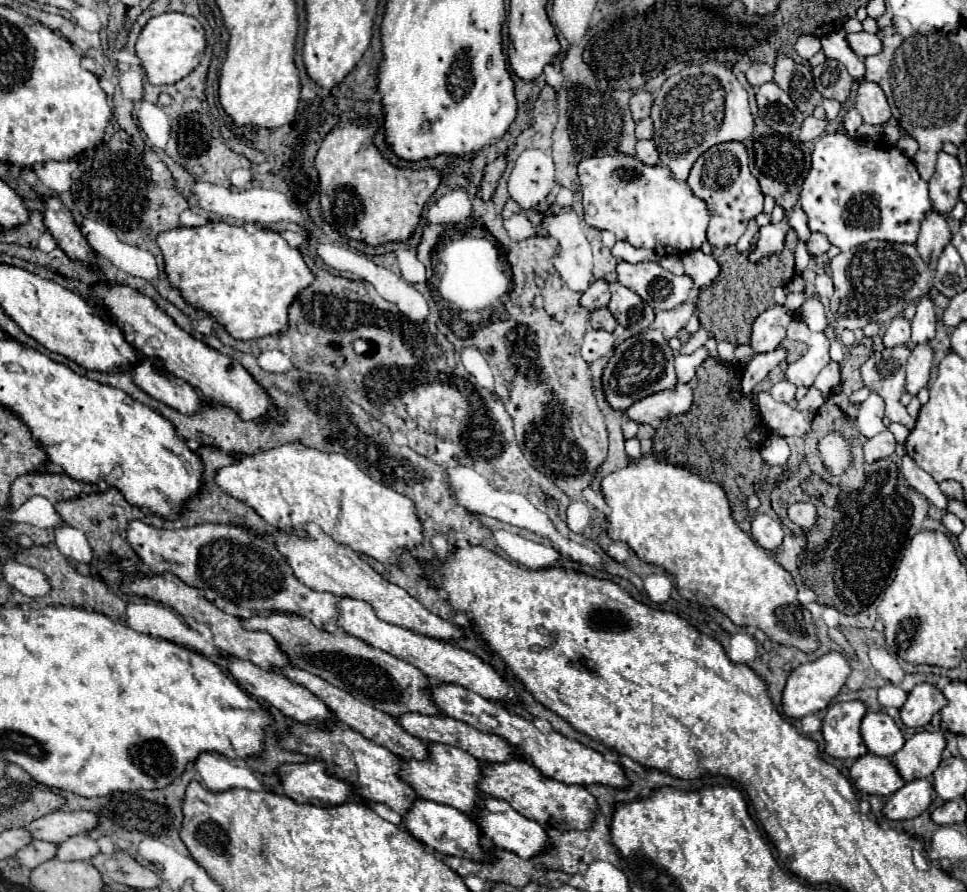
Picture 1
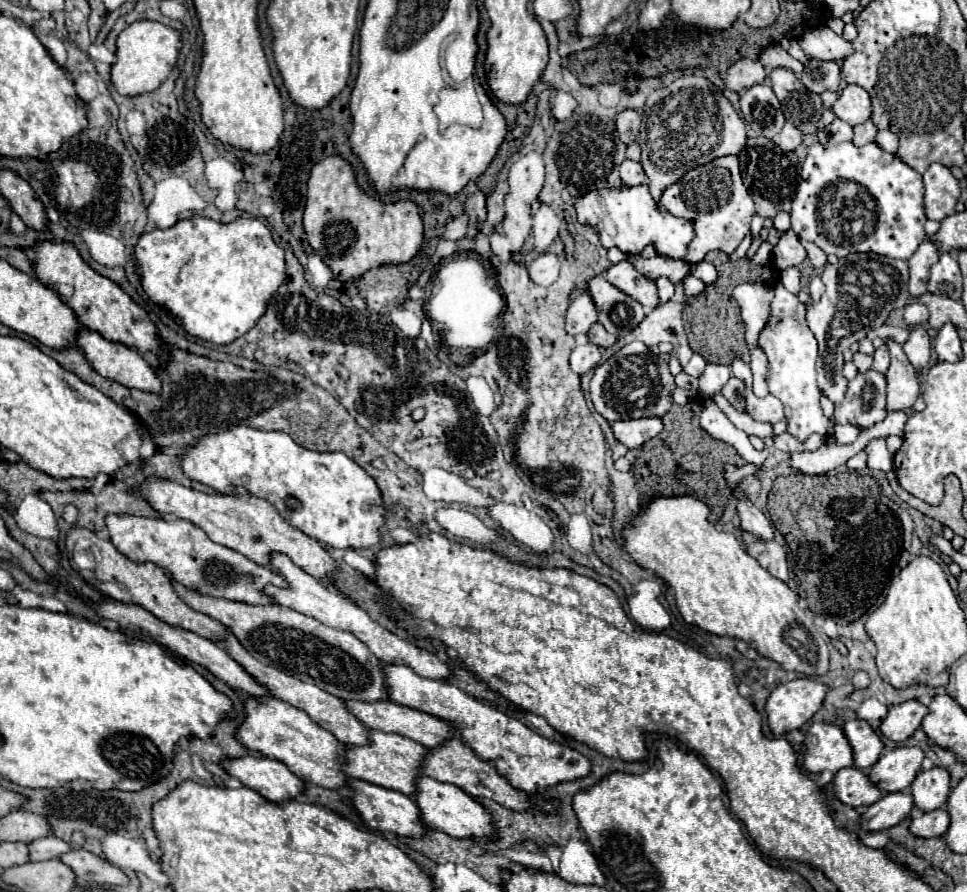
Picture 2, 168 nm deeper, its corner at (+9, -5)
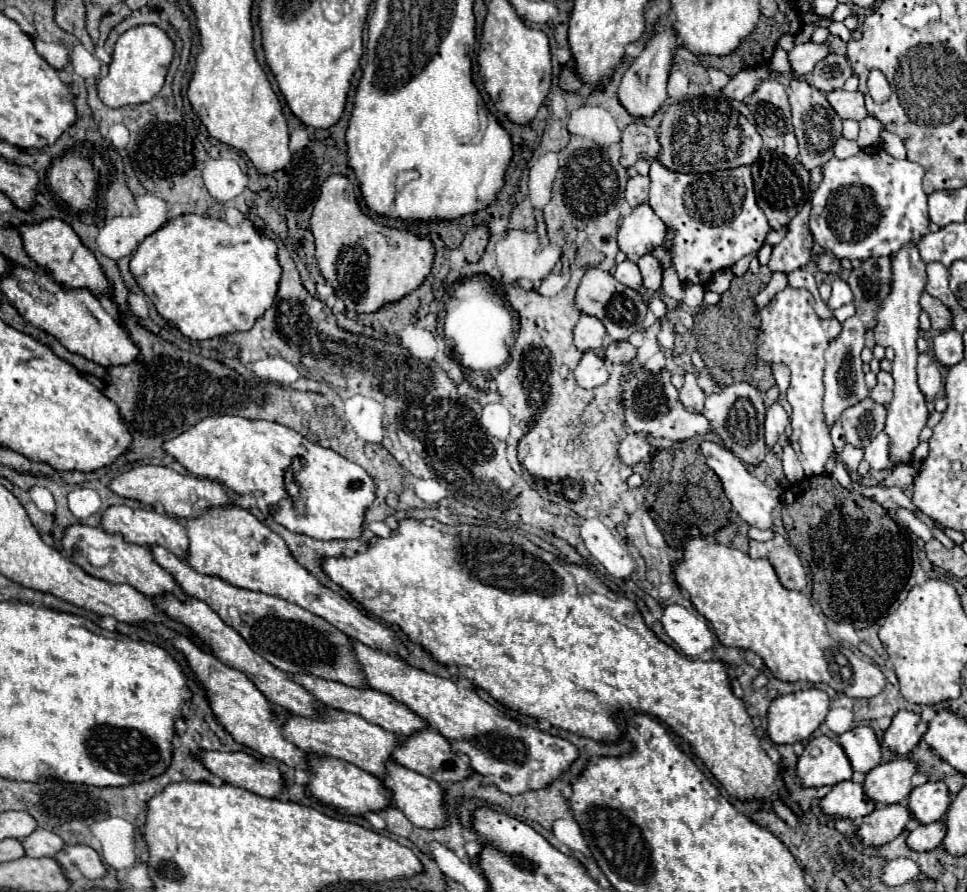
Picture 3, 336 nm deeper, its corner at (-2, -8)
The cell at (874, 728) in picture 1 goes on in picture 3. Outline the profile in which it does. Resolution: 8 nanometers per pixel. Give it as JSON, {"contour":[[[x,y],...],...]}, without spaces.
{"contour":[[[855,726],[853,730],[839,736],[839,744],[851,760],[855,772],[869,774],[881,764],[881,744],[871,726]]]}

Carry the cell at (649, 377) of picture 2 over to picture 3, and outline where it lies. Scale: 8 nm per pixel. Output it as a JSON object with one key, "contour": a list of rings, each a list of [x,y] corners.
{"contour":[[[645,368],[631,370],[623,374],[621,380],[621,412],[625,416],[627,426],[633,432],[649,434],[653,438],[665,438],[671,442],[691,438],[695,434],[711,432],[711,422],[701,414],[689,414],[679,400],[677,388],[671,384],[671,372],[649,372]]]}

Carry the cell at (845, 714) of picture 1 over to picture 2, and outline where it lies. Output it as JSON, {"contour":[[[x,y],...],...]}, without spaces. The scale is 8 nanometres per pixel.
{"contour":[[[812,723],[804,739],[804,763],[808,773],[840,771],[852,767],[854,755],[844,731],[832,723]]]}

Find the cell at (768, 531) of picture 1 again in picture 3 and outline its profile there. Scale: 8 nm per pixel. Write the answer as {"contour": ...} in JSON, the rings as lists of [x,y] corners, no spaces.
{"contour":[[[703,442],[701,452],[705,454],[709,468],[721,478],[723,490],[725,490],[727,498],[731,500],[733,508],[739,512],[739,516],[755,528],[771,530],[773,528],[773,508],[781,502],[781,488],[767,488],[761,480],[757,480],[753,474],[747,472],[743,462],[735,454],[717,446],[715,442]]]}

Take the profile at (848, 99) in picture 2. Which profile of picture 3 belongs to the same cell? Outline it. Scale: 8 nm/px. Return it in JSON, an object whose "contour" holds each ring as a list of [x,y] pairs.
{"contour":[[[835,90],[827,94],[829,104],[833,106],[833,110],[843,118],[843,120],[863,120],[867,118],[867,108],[865,108],[865,100],[863,94],[857,92],[845,92],[845,90]]]}

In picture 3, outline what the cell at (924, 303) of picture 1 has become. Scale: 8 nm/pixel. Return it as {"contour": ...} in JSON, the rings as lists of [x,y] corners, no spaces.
{"contour":[[[929,352],[919,354],[919,360],[917,360],[917,376],[919,376],[919,380],[917,380],[919,382],[919,388],[925,394],[925,398],[927,400],[935,398],[943,384],[941,384],[941,372],[939,372],[937,360]]]}

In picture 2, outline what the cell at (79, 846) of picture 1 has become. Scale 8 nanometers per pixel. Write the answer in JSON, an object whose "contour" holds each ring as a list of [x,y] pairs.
{"contour":[[[48,835],[36,841],[30,841],[28,851],[30,851],[30,861],[48,861],[48,859],[56,859],[62,853],[70,851],[70,845],[54,835]]]}

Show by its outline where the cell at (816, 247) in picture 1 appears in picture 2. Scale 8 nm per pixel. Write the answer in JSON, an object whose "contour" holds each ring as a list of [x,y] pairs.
{"contour":[[[784,231],[780,241],[774,245],[772,249],[772,263],[778,271],[784,271],[788,267],[796,267],[806,259],[806,249],[802,247],[802,243],[798,241],[798,237],[794,233]]]}

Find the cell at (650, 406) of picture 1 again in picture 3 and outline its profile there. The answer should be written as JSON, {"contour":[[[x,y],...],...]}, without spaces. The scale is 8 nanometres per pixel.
{"contour":[[[629,434],[619,446],[619,456],[621,456],[623,464],[633,466],[633,464],[645,460],[651,454],[651,450],[653,450],[651,436],[647,436],[647,434]]]}

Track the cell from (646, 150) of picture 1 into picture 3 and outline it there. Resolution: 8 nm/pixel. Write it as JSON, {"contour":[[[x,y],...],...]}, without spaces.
{"contour":[[[641,174],[631,176],[627,182],[625,198],[631,206],[647,202],[647,198],[649,198],[649,176],[641,176]]]}

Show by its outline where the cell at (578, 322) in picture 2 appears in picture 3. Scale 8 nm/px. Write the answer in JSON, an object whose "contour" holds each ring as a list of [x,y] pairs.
{"contour":[[[581,314],[573,334],[575,334],[575,346],[583,352],[597,350],[607,342],[607,330],[605,330],[603,322],[589,314]]]}

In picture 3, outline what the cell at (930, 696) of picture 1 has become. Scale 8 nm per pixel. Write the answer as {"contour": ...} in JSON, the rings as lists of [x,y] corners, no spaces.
{"contour":[[[899,710],[893,716],[891,726],[887,728],[883,742],[889,746],[889,750],[897,754],[909,754],[921,740],[921,736],[927,732],[929,724],[921,720],[919,714],[909,710]]]}

